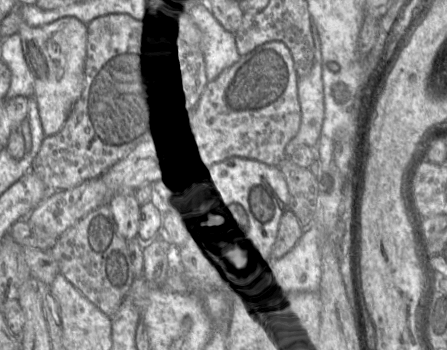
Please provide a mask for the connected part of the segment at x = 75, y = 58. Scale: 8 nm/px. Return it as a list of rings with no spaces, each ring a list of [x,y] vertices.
[[[69,16],[39,27],[31,27],[23,20],[18,33],[23,55],[34,77],[34,97],[44,134],[55,135],[64,126],[84,88],[88,27]]]

